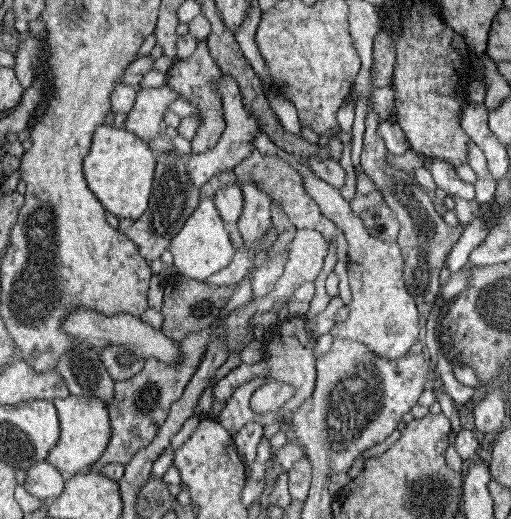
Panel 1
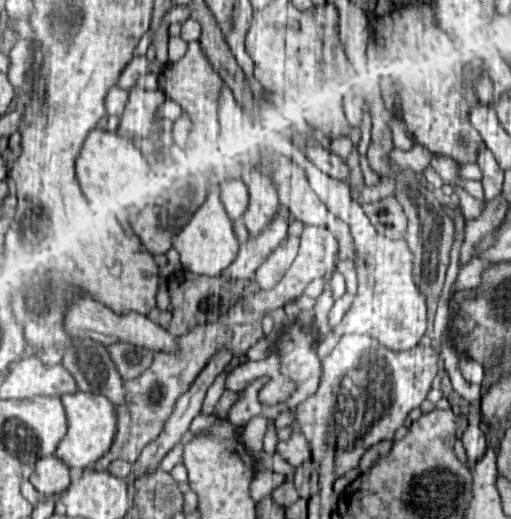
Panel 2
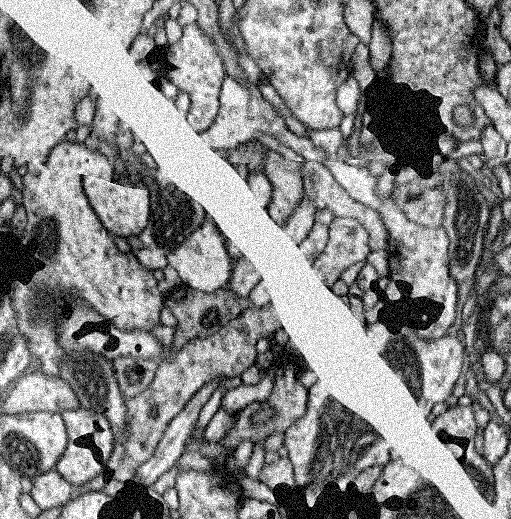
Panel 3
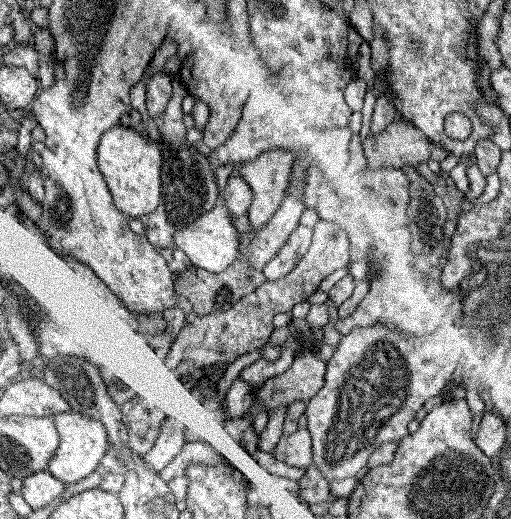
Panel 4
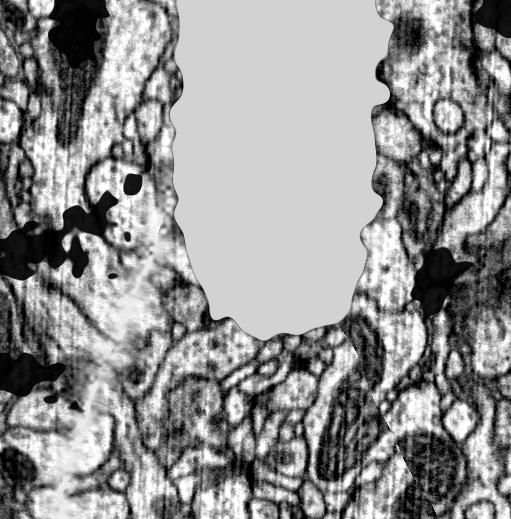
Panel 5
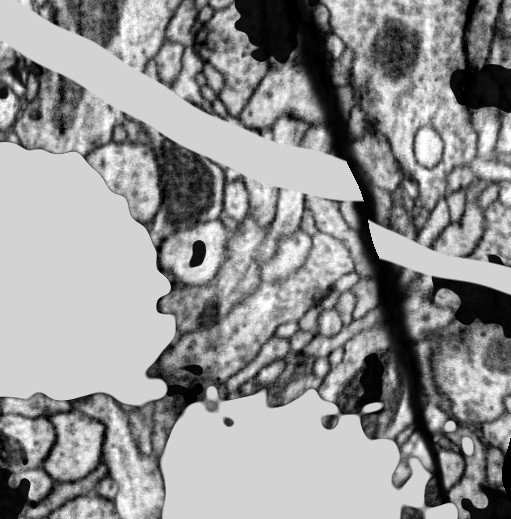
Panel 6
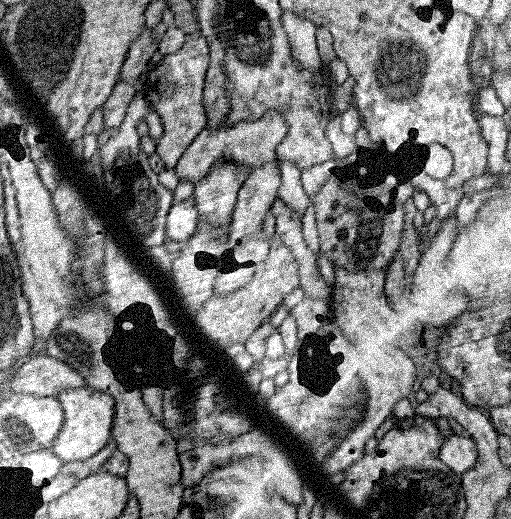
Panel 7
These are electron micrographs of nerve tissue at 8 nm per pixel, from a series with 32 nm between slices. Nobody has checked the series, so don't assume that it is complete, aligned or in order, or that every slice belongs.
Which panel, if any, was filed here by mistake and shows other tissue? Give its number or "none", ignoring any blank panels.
none

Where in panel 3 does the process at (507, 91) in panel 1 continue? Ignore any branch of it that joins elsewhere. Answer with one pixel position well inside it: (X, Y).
(497, 46)

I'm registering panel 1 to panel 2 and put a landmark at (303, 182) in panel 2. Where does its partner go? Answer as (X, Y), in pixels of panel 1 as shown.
(296, 186)

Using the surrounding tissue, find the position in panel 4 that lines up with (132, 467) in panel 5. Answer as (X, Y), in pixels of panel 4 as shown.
(125, 468)

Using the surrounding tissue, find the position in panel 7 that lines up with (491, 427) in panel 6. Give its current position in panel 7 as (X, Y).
(502, 413)

